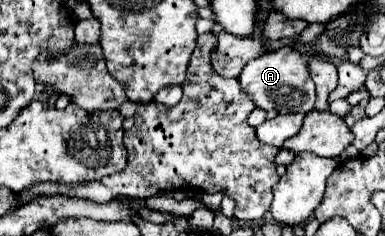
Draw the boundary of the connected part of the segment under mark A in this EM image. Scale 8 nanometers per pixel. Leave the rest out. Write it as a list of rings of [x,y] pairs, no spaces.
[[[283,46],[279,50],[267,52],[255,60],[251,60],[239,74],[239,82],[241,82],[243,92],[247,92],[247,96],[251,96],[253,104],[263,108],[265,112],[275,110],[279,114],[287,114],[287,112],[307,114],[313,110],[315,88],[313,88],[313,80],[309,76],[309,66],[307,66],[305,58],[301,56],[301,52],[293,50],[289,46]]]

